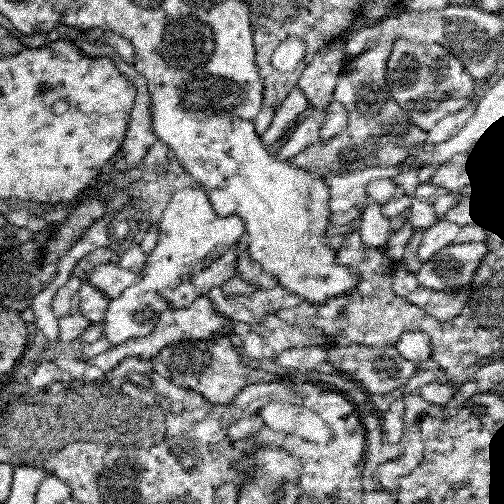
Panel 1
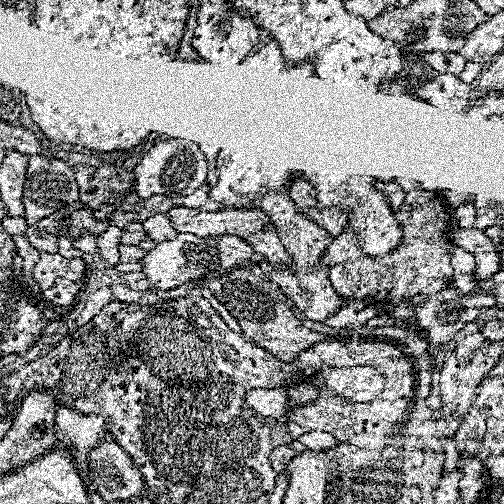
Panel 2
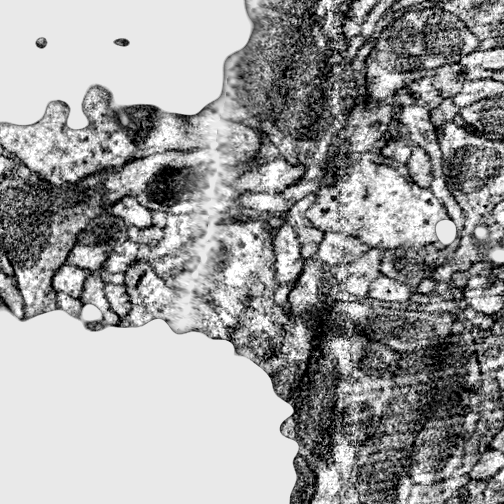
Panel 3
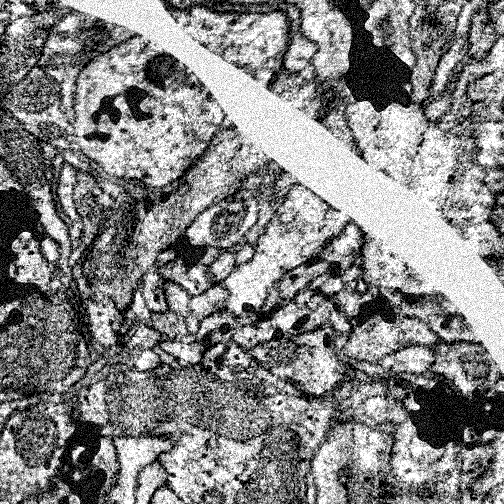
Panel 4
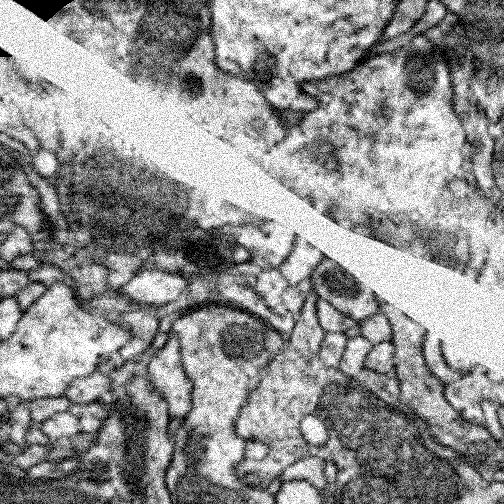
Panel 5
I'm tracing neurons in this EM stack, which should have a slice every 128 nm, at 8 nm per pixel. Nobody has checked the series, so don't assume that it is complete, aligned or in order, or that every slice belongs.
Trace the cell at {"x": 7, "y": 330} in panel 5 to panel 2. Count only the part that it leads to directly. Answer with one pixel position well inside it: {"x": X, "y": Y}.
{"x": 447, "y": 95}

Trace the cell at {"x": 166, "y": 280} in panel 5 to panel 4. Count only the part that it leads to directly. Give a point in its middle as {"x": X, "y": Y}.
{"x": 303, "y": 225}

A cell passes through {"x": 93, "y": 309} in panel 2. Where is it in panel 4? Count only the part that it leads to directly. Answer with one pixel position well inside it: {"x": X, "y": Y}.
{"x": 148, "y": 361}

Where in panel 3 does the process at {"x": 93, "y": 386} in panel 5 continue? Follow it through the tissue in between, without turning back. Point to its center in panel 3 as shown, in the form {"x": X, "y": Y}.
{"x": 336, "y": 248}

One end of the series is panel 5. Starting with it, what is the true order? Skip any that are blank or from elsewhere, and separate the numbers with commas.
5, 3, 4, 1, 2

